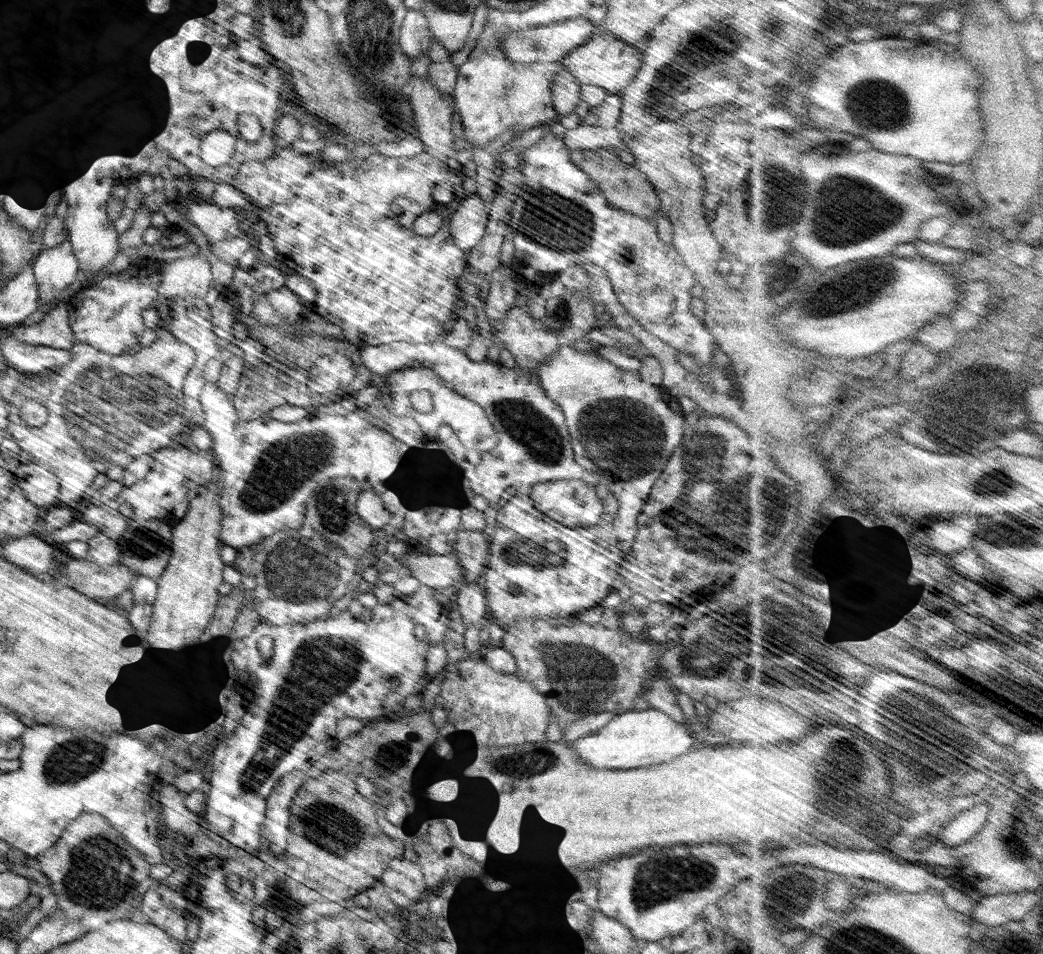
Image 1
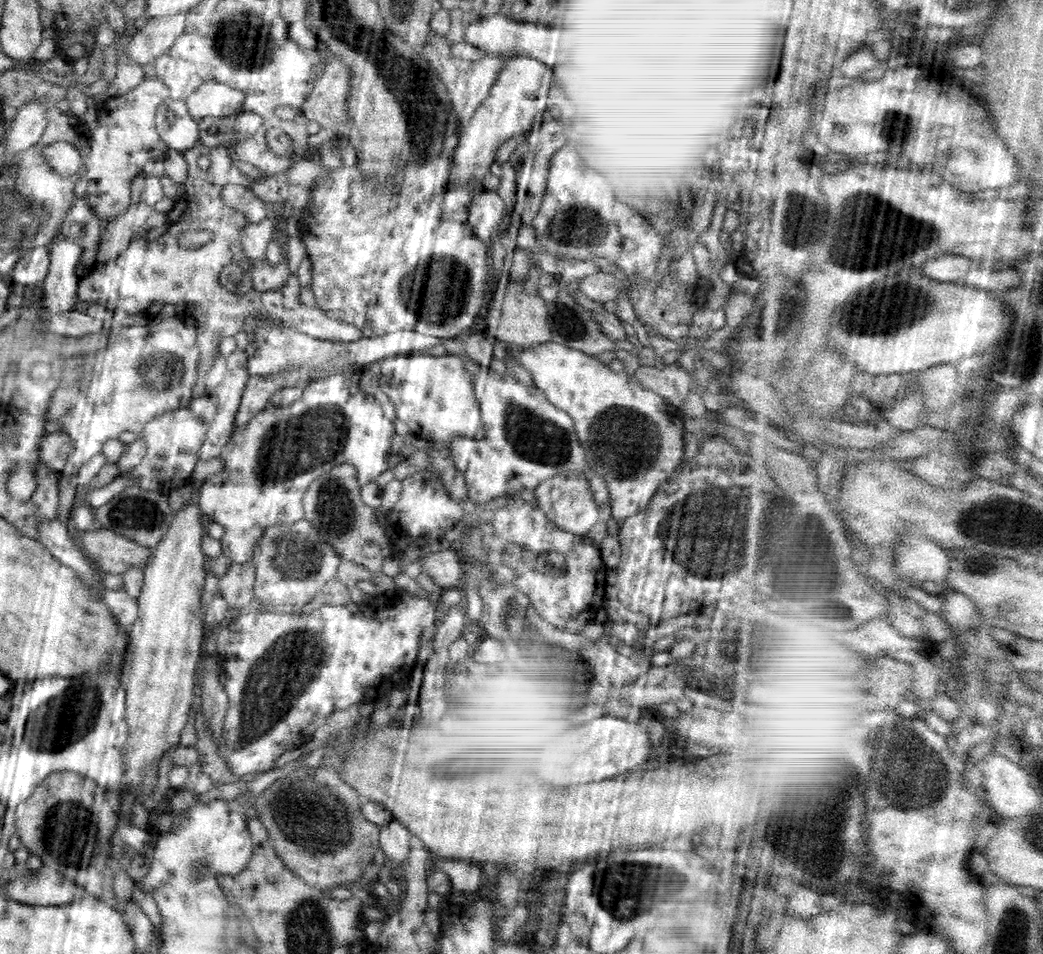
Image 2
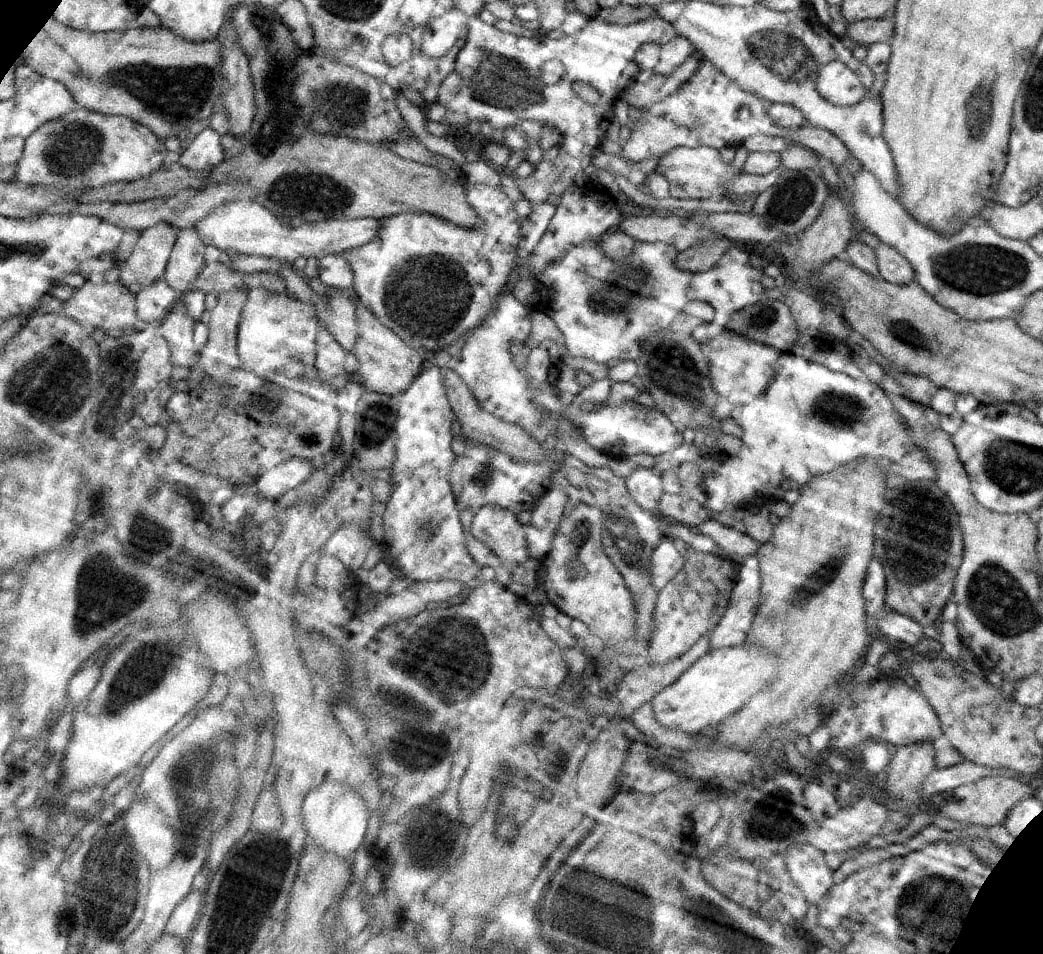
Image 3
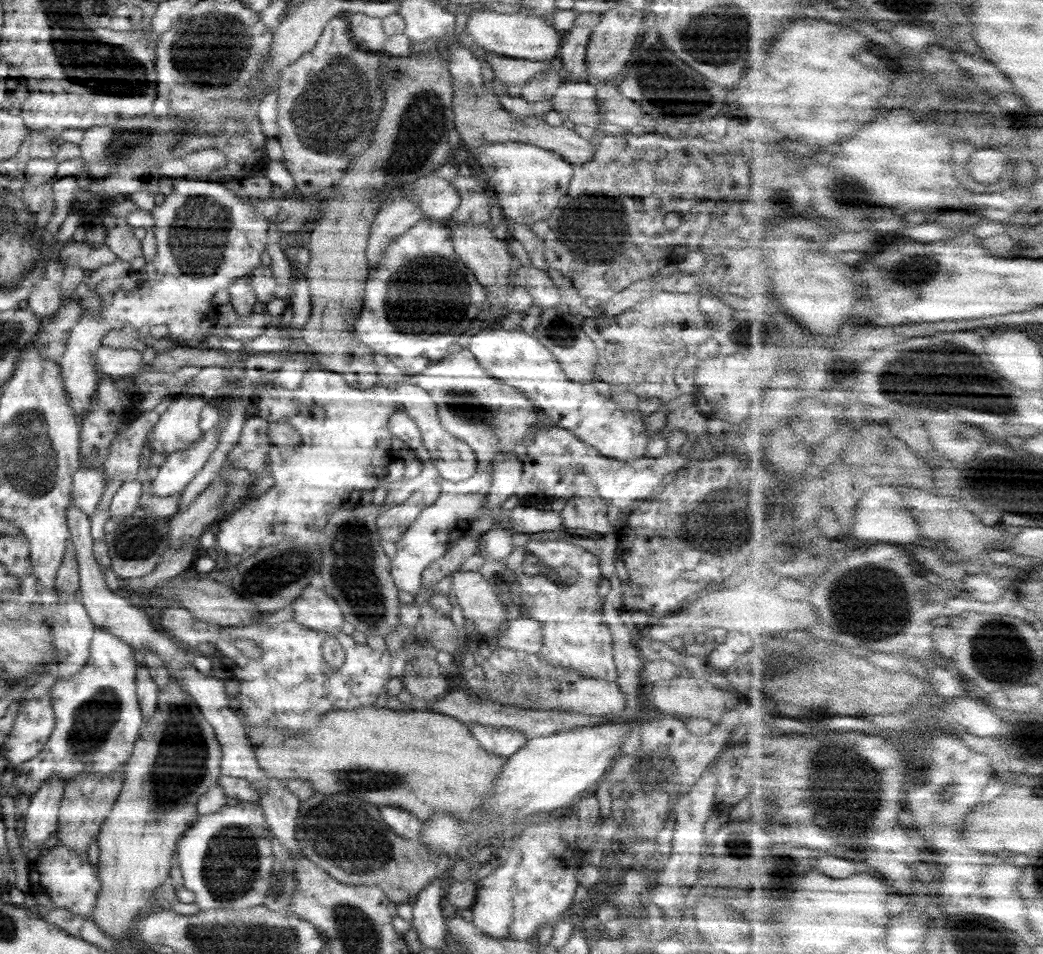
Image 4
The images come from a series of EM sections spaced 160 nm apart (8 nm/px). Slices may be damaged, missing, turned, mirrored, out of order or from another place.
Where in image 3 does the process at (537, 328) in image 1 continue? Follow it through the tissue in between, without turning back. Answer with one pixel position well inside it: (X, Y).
(388, 364)

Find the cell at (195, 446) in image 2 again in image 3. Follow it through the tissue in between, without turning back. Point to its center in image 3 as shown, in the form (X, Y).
(699, 172)

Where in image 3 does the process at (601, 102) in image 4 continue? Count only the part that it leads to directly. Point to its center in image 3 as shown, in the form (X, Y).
(155, 367)

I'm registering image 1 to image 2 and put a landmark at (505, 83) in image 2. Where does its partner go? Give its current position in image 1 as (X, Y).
(475, 85)

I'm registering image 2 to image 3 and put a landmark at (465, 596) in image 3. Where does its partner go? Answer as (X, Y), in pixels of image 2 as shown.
(648, 508)

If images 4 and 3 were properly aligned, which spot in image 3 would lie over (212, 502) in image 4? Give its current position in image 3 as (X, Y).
(717, 237)

